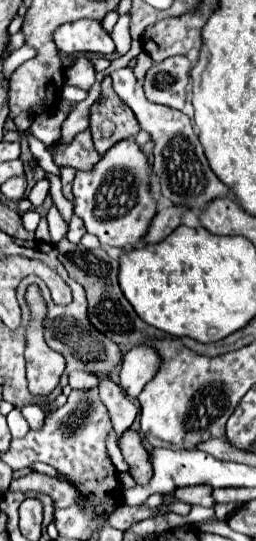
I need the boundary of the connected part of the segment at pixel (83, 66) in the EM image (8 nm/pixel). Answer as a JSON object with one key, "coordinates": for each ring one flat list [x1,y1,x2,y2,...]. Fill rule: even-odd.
{"coordinates":[[77,58,77,62,65,72,65,84,89,90,95,82,95,70,87,58]]}

